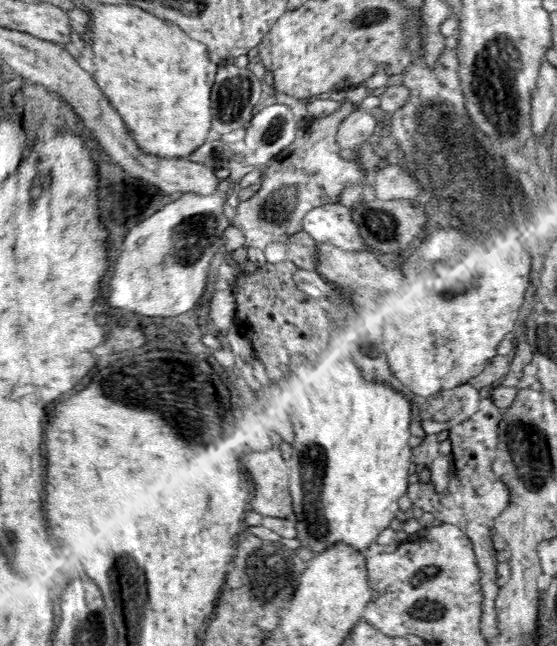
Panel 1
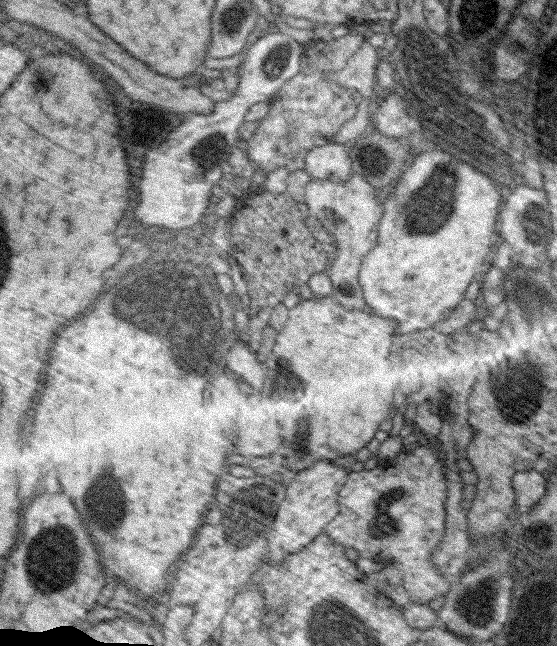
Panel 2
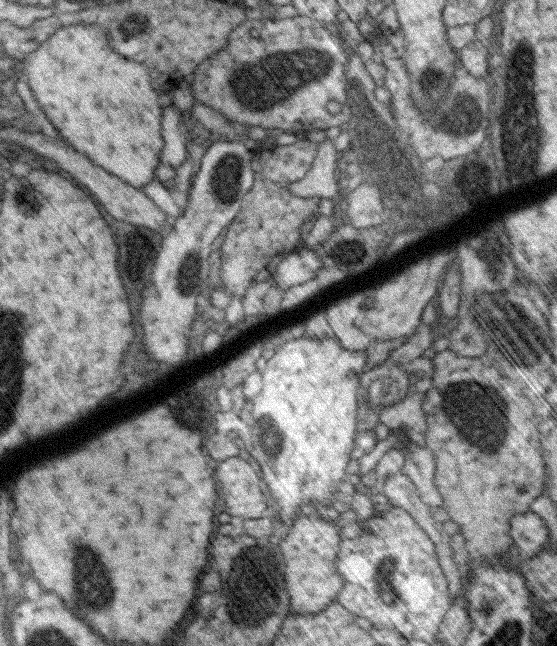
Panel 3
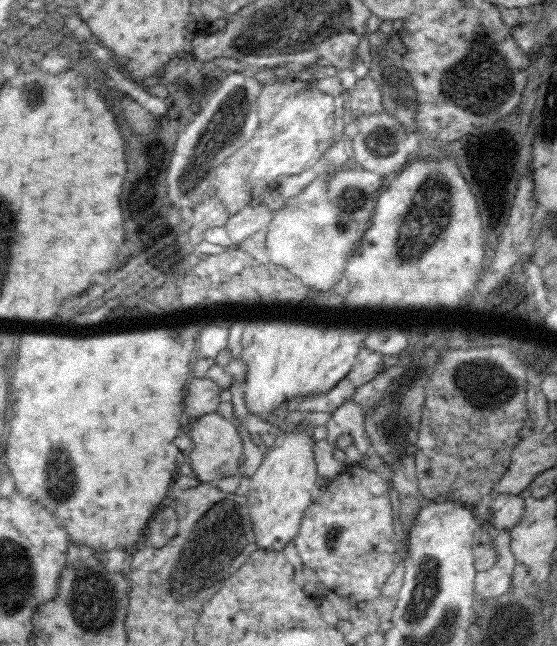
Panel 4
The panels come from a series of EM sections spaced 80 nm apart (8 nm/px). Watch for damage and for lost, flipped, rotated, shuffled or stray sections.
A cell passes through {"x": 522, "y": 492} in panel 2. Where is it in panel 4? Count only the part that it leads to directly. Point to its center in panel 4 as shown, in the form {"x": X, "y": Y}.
{"x": 509, "y": 509}

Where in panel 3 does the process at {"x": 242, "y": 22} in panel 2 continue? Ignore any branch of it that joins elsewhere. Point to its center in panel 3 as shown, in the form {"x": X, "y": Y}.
{"x": 176, "y": 134}

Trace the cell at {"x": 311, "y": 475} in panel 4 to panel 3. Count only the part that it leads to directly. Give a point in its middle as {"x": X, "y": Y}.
{"x": 312, "y": 576}

